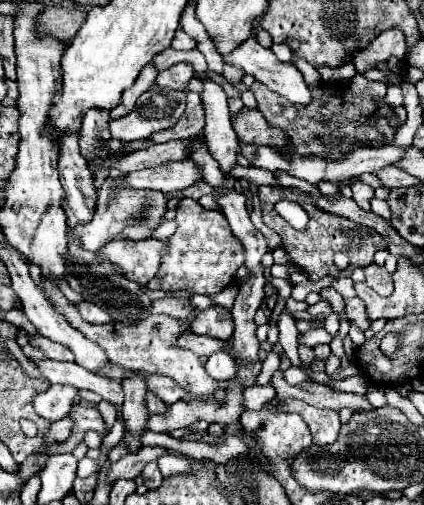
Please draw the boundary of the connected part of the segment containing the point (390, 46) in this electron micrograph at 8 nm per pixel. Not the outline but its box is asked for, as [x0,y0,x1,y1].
[354,28,406,74]

